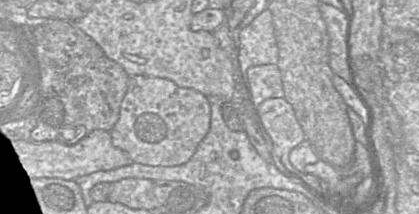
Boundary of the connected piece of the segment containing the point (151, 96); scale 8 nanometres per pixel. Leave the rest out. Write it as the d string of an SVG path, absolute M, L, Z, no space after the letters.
M146 75L129 77L128 88L120 107L119 119L110 131L112 144L126 151L133 162L151 166L178 166L190 160L210 129L211 108L201 92L183 88L172 80Z

